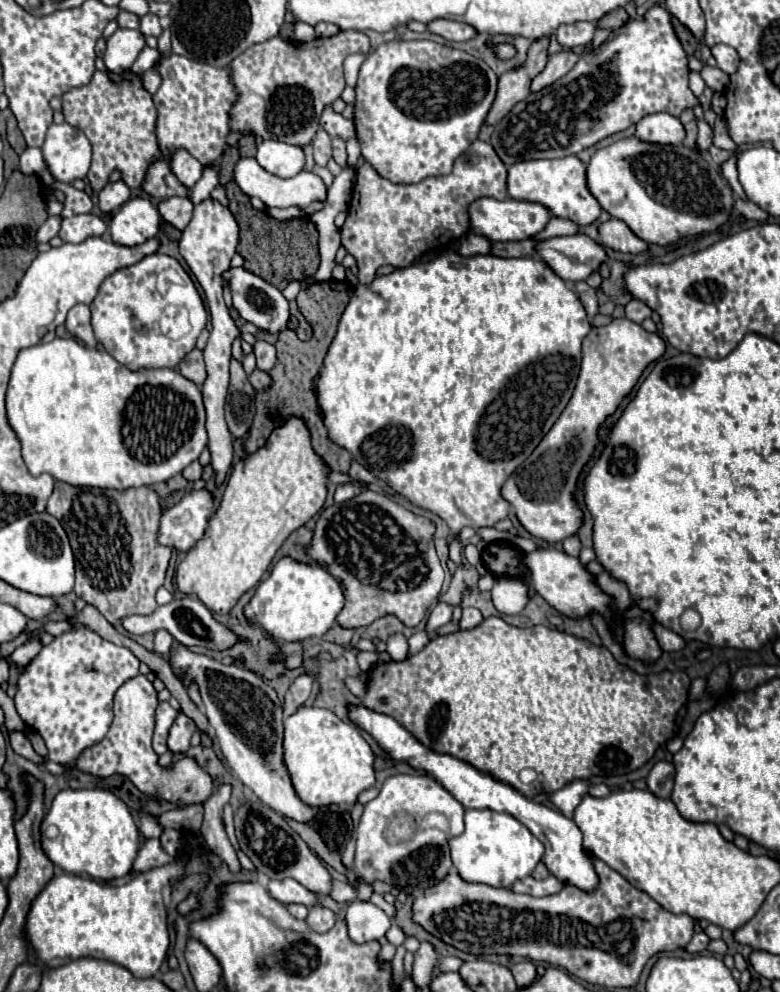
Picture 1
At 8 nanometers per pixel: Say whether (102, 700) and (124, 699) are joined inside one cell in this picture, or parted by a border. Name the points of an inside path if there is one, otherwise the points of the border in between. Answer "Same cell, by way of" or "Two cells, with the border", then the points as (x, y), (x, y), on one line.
Two cells, with the border (64, 765), (74, 762), (83, 749), (105, 738), (114, 719), (113, 700), (117, 689), (125, 681), (136, 677), (139, 673)

